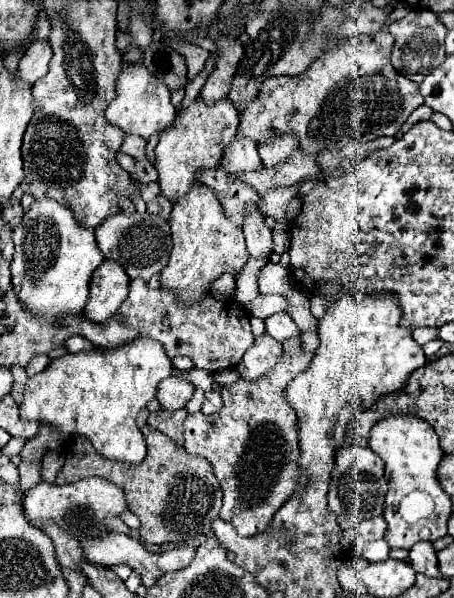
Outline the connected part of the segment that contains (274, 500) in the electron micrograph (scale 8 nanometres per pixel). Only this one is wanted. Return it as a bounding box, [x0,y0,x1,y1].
[184,352,312,536]

